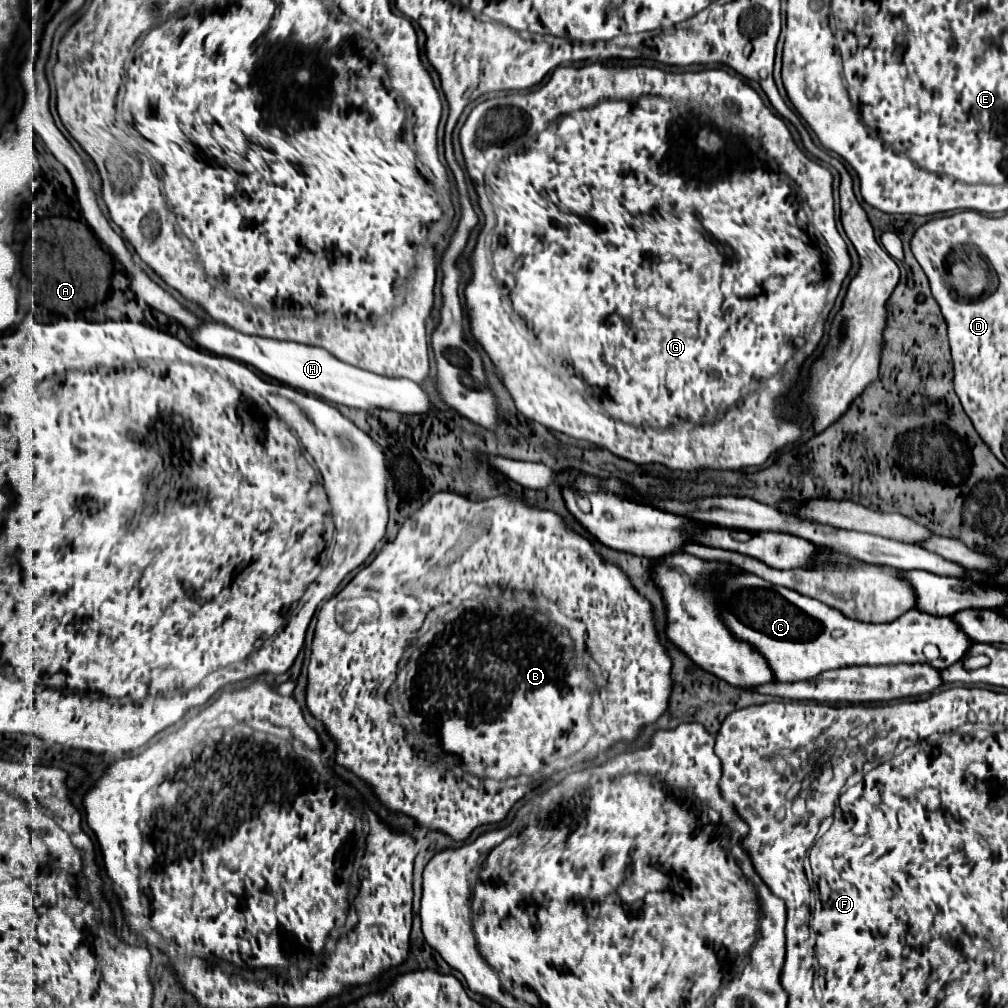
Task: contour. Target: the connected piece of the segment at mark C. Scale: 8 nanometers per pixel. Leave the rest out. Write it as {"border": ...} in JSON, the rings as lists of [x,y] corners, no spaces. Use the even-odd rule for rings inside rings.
{"border":[[[752,573],[726,577],[720,591],[724,595],[724,611],[732,633],[738,639],[756,645],[756,649],[768,659],[772,671],[776,671],[776,679],[784,683],[810,681],[824,671],[852,665],[930,663],[934,669],[942,671],[960,661],[972,643],[950,617],[936,617],[912,609],[892,623],[862,623],[848,619],[818,599],[786,587],[776,587]],[[928,643],[940,649],[936,661],[928,661],[922,653]]]}

